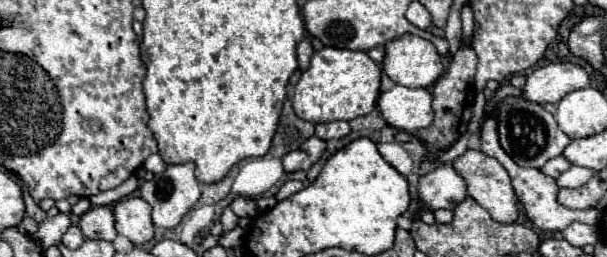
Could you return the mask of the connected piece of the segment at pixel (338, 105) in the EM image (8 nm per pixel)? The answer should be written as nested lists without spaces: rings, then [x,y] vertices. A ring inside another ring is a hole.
[[[321,48],[313,54],[309,68],[295,84],[293,110],[301,120],[319,124],[333,120],[353,120],[375,110],[381,86],[381,68],[365,54],[345,48]]]

